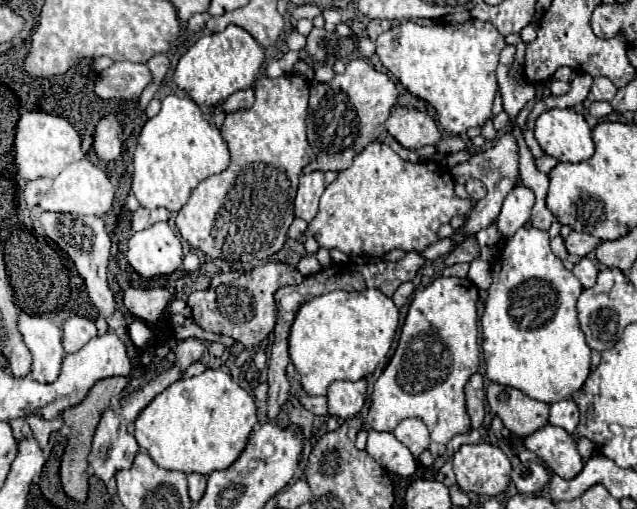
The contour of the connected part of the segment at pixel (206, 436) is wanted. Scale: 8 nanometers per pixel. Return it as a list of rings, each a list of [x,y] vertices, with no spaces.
[[[206,369],[198,377],[180,379],[164,389],[154,401],[138,415],[136,419],[136,441],[138,445],[150,453],[152,461],[170,471],[184,471],[184,473],[200,473],[208,477],[212,471],[230,467],[242,447],[246,447],[246,439],[250,439],[250,431],[258,423],[256,419],[256,405],[248,390],[241,387],[228,373],[222,369]]]

